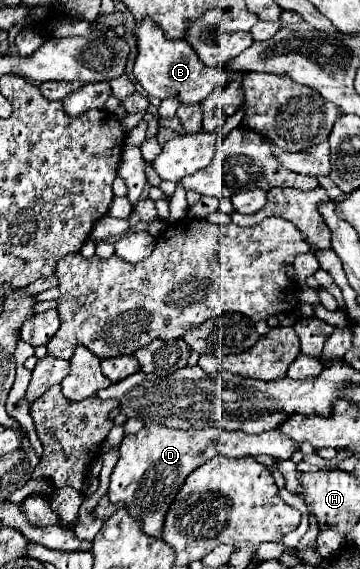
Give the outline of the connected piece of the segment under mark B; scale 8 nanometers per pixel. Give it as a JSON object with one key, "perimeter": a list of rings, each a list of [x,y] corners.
{"perimeter":[[[146,18],[134,26],[134,36],[136,36],[136,44],[138,44],[134,76],[142,84],[142,88],[154,98],[162,100],[168,96],[176,96],[184,104],[198,104],[204,98],[208,98],[216,86],[226,84],[226,80],[228,80],[224,68],[204,66],[186,40],[164,38],[162,30],[150,18]]]}

